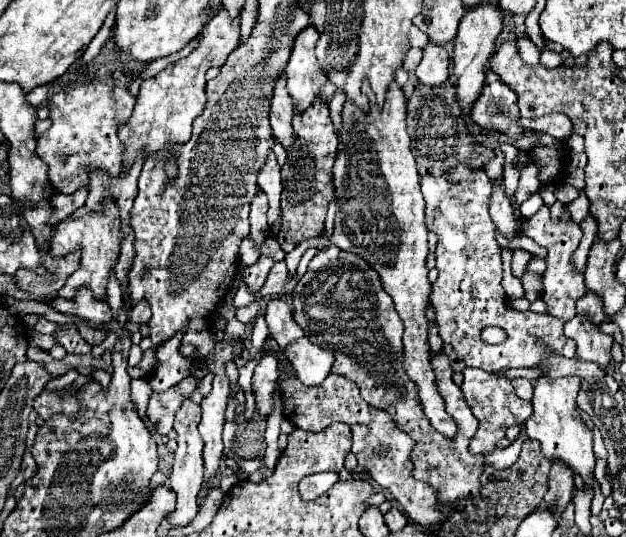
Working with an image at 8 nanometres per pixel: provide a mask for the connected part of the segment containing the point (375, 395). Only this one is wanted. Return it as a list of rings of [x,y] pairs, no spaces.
[[[326,246],[308,264],[308,272],[296,282],[292,290],[294,320],[304,334],[320,348],[332,350],[336,362],[332,372],[356,382],[362,398],[374,408],[388,410],[392,420],[414,438],[410,460],[414,464],[412,476],[428,482],[438,496],[438,502],[452,502],[458,498],[476,496],[480,490],[480,474],[484,472],[484,456],[470,456],[468,444],[478,430],[478,420],[470,412],[462,390],[452,384],[452,368],[446,354],[432,356],[432,370],[436,374],[436,388],[446,402],[448,414],[454,418],[458,430],[454,438],[446,438],[432,430],[418,400],[418,390],[402,368],[402,324],[394,310],[392,298],[384,292],[378,272],[360,256],[344,252],[336,246]]]

